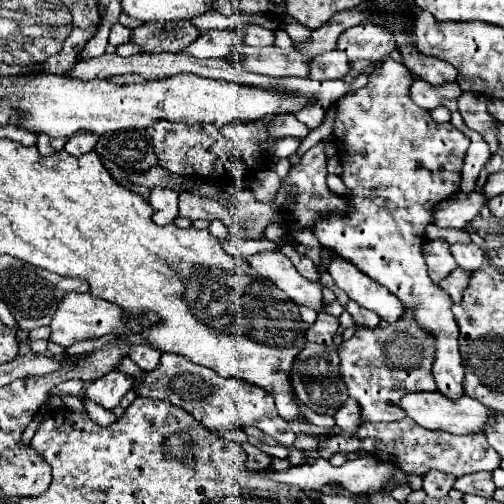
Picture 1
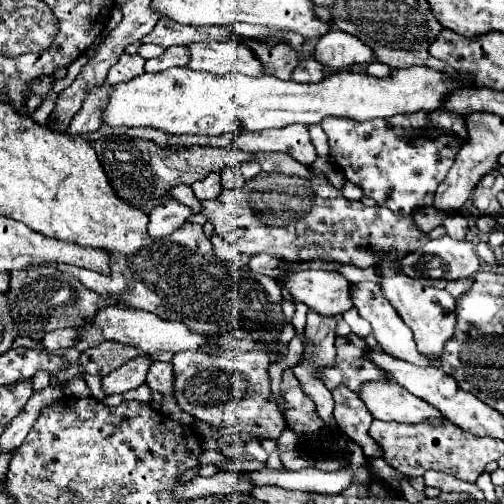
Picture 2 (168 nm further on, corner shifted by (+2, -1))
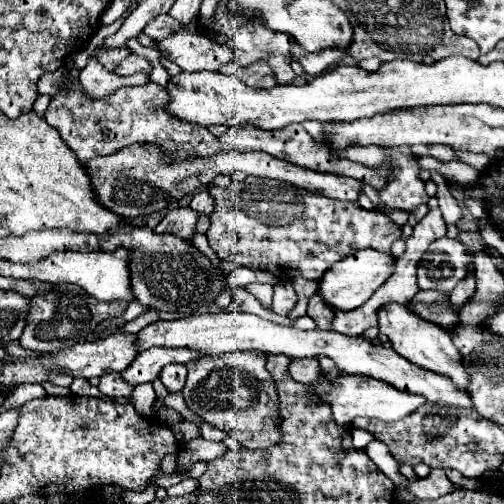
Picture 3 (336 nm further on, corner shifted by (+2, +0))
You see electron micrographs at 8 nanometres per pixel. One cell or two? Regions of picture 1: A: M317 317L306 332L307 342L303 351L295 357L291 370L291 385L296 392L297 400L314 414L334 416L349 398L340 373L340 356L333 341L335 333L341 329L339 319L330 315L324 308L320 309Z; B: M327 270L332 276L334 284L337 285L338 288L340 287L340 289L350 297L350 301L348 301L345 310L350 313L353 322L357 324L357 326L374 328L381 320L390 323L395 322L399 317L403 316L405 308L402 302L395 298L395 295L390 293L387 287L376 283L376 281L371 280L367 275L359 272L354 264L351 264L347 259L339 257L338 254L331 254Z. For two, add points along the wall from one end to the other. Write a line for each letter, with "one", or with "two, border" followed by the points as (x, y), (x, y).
A: two, border (307, 342), (316, 342), (336, 350)
B: two, border (350, 300), (355, 300), (362, 306), (369, 308), (380, 320)

